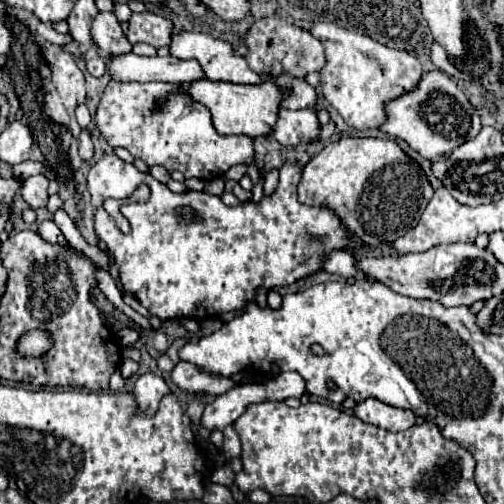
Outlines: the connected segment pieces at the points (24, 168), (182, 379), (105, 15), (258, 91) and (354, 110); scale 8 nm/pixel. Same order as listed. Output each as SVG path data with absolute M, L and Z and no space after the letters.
M27 160L20 164L14 165L12 167L12 172L15 178L23 181L26 178L41 172L42 167L43 165L40 162Z
M178 362L176 368L170 374L172 382L188 392L194 394L210 394L210 396L220 396L224 394L228 388L234 386L234 380L206 372L190 362Z
M100 12L92 22L92 38L100 46L104 54L118 56L128 54L132 50L132 44L128 42L126 34L120 28L120 22L112 12Z
M198 80L198 82L190 82L184 84L180 90L186 90L186 94L190 94L190 98L194 98L194 102L202 102L202 106L206 106L212 114L212 124L218 130L218 134L246 134L250 138L258 138L258 136L266 136L270 134L276 116L278 116L278 108L280 108L280 90L274 84L258 84L258 86L250 86L250 84L230 84L230 82L210 82L210 80Z
M312 22L308 32L326 48L328 62L320 70L322 96L338 110L344 122L356 130L378 128L384 122L384 104L408 90L414 90L422 76L420 62L414 54L382 46L366 34L328 22Z

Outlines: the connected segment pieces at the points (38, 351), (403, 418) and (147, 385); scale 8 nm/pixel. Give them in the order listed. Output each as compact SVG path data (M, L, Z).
M40 330L28 332L18 344L18 350L24 356L42 356L48 348L50 348L50 338L46 332L40 332Z
M368 398L360 404L356 404L354 414L372 426L390 430L390 432L400 432L400 430L408 430L410 426L414 426L416 416L410 410L400 410L394 406L388 406L376 398Z
M142 374L132 388L132 394L134 394L140 410L146 414L154 414L158 410L162 396L168 392L170 392L168 384L158 374Z

